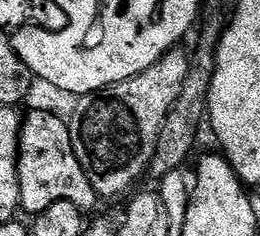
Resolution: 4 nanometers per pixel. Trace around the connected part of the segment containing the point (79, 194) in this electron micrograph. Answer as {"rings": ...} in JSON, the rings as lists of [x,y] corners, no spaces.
{"rings":[[[31,111],[24,114],[19,129],[19,205],[31,217],[37,216],[49,205],[57,205],[57,201],[69,201],[77,205],[83,212],[91,213],[97,202],[97,196],[85,169],[81,169],[81,161],[77,161],[77,153],[73,153],[71,129],[66,118],[54,115],[51,111]]]}

